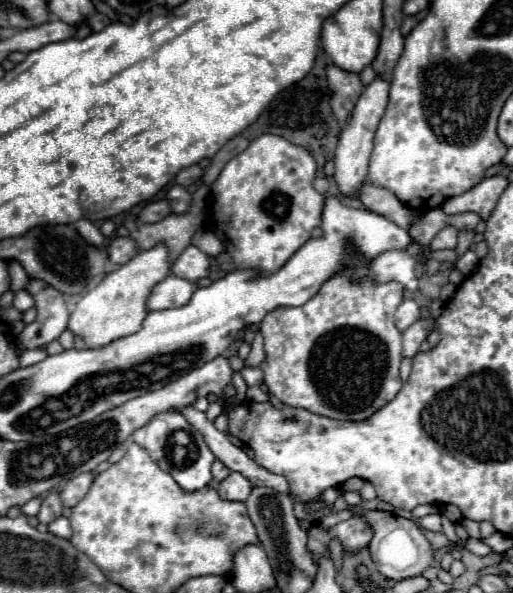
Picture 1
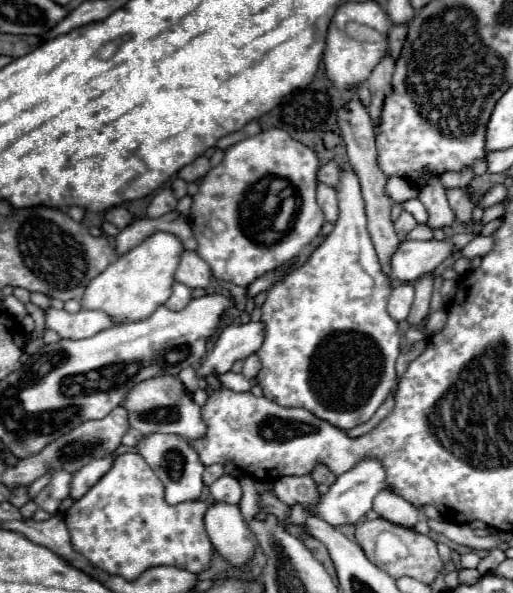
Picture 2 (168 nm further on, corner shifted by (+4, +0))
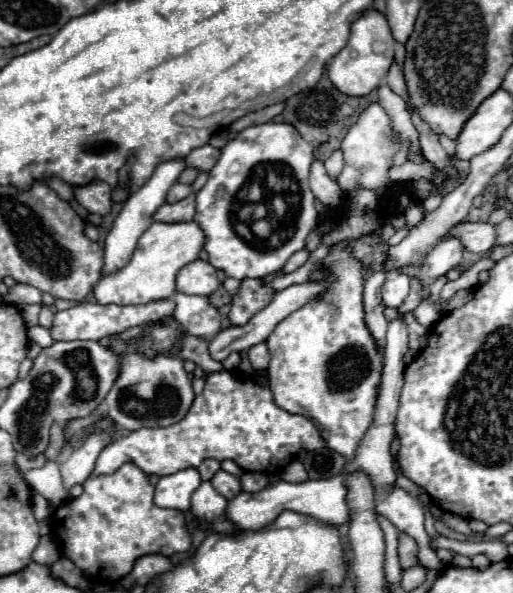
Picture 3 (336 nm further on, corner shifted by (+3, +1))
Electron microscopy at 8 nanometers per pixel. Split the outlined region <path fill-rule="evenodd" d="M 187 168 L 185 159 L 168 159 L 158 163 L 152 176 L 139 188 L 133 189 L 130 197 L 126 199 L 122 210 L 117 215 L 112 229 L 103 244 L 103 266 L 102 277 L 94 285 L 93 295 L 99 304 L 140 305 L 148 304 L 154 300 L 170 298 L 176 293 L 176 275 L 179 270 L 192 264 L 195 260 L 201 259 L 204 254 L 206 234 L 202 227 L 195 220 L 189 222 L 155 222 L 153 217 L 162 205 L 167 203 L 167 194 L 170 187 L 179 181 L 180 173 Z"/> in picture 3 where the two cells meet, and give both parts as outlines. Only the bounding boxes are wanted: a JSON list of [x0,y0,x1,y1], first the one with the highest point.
[[102,158,187,277],[93,220,206,305]]

